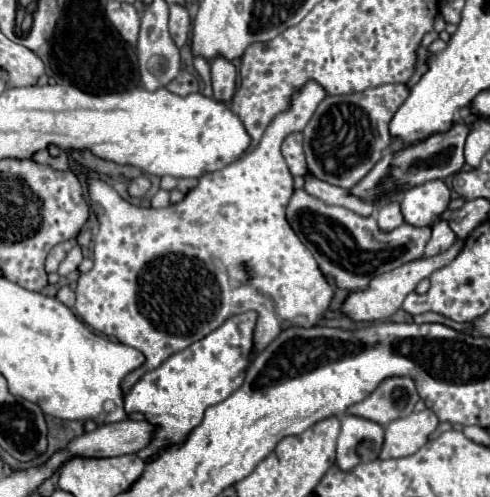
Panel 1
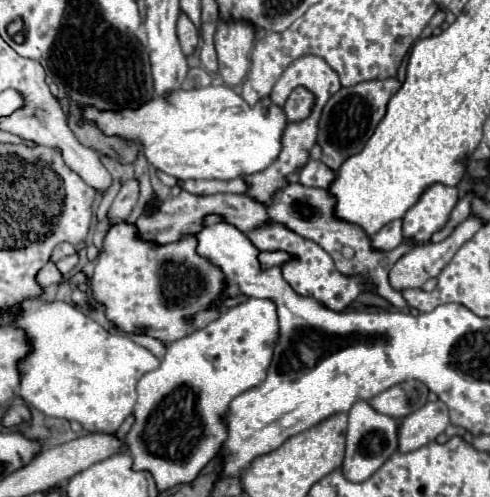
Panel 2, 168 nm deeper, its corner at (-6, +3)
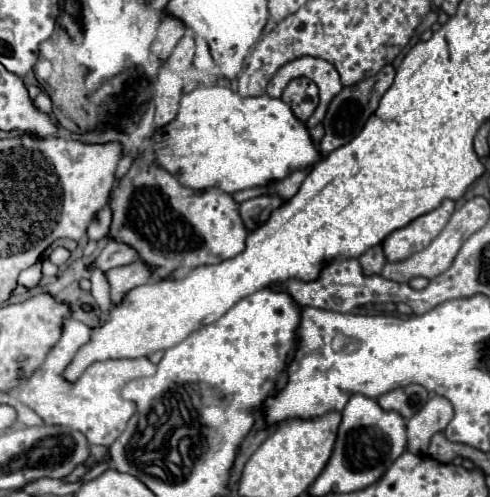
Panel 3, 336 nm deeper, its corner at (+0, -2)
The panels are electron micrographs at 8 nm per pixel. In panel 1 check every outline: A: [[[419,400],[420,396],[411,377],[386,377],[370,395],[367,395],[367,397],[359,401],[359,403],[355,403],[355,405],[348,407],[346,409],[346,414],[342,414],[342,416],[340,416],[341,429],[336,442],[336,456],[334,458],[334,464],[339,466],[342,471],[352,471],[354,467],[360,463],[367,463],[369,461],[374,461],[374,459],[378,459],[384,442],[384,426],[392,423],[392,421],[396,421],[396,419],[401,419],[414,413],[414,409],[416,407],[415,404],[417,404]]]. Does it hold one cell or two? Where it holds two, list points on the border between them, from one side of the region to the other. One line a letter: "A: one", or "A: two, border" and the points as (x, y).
A: two, border (346, 414), (362, 416), (374, 420), (383, 426)

